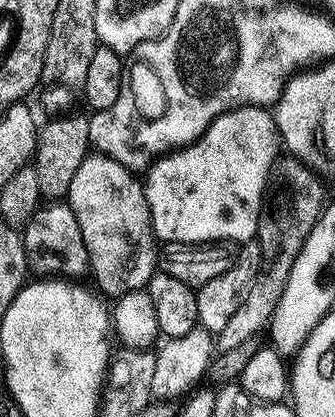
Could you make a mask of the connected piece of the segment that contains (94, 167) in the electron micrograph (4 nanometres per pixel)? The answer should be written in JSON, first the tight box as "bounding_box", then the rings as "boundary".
{"bounding_box":[65,151,157,298],"boundary":[[[92,151],[77,166],[65,197],[85,242],[89,272],[95,275],[94,287],[107,298],[144,291],[157,271],[157,241],[151,231],[151,215],[147,199],[143,197],[143,184],[131,176],[134,176],[132,169],[121,166],[101,152]]]}

